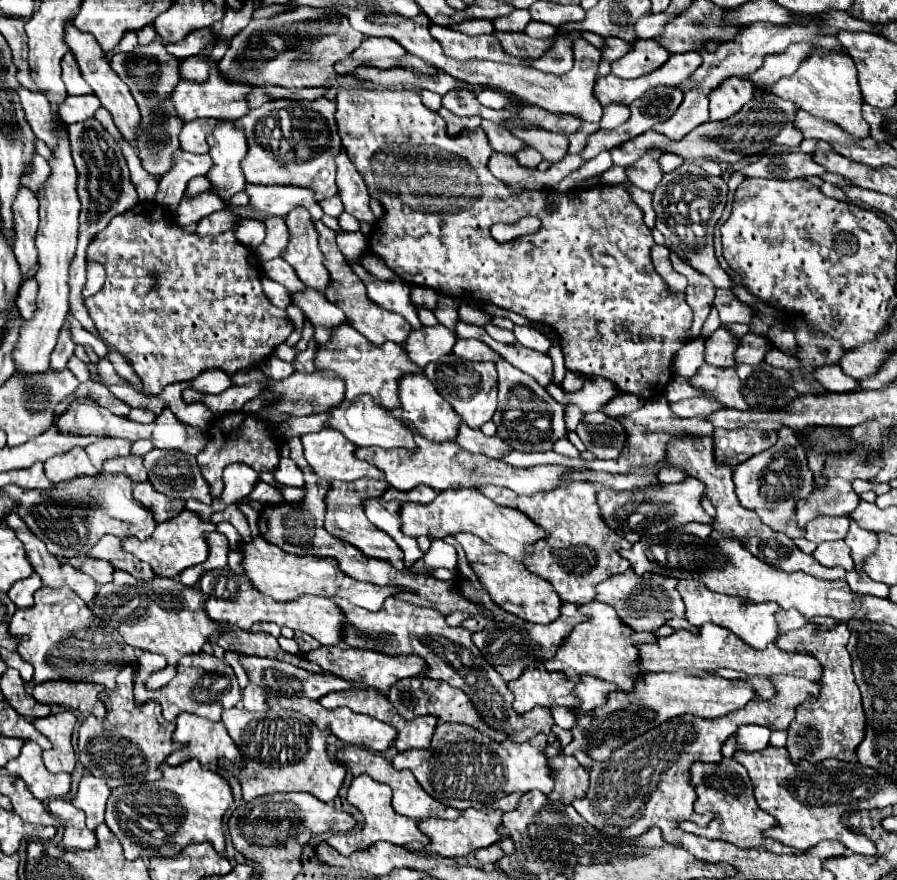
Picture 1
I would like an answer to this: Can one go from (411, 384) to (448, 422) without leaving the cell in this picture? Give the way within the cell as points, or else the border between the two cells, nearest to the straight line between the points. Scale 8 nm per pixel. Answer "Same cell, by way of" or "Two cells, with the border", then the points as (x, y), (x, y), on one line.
Same cell, by way of (429, 405)

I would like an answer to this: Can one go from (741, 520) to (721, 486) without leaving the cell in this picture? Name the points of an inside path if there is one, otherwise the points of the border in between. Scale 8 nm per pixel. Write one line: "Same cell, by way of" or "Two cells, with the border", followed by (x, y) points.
Same cell, by way of (726, 513)

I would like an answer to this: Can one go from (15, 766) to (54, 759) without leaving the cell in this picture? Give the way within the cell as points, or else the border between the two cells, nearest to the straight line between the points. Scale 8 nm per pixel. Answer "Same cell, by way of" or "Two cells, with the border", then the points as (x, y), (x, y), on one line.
Two cells, with the border (43, 750), (42, 759), (44, 760), (44, 765), (46, 766), (46, 769), (48, 769), (48, 771), (51, 771), (52, 773), (66, 772), (70, 774)

